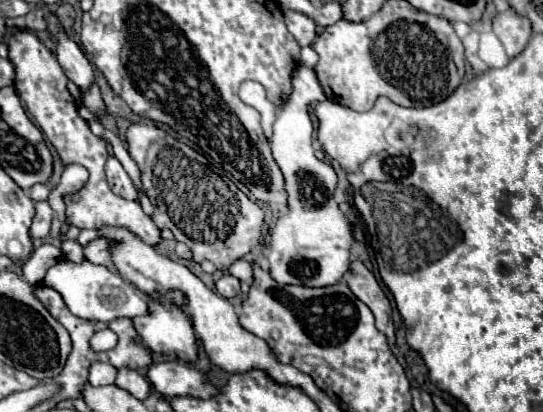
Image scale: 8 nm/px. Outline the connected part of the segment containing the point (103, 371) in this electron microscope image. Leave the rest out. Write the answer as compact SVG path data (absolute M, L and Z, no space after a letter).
M93 363L89 367L89 383L91 385L111 385L115 381L115 375L117 375L117 369L109 363Z

